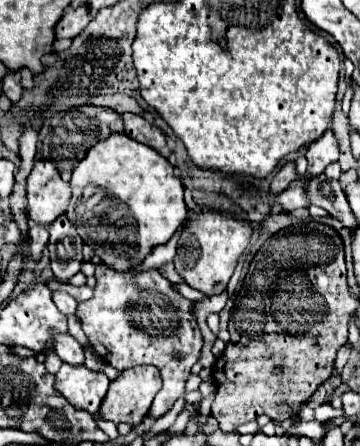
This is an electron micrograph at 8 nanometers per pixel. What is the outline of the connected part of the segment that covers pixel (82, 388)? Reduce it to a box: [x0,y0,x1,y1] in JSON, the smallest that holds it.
[56,365,110,413]

